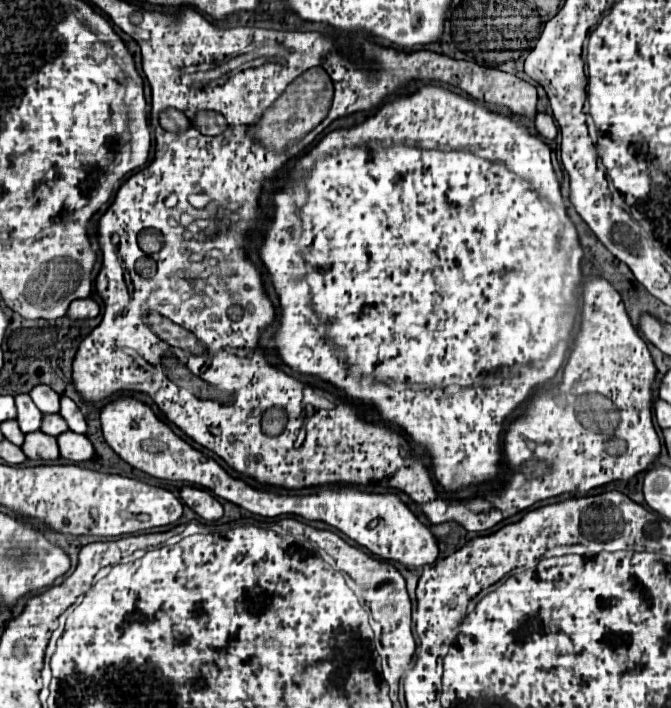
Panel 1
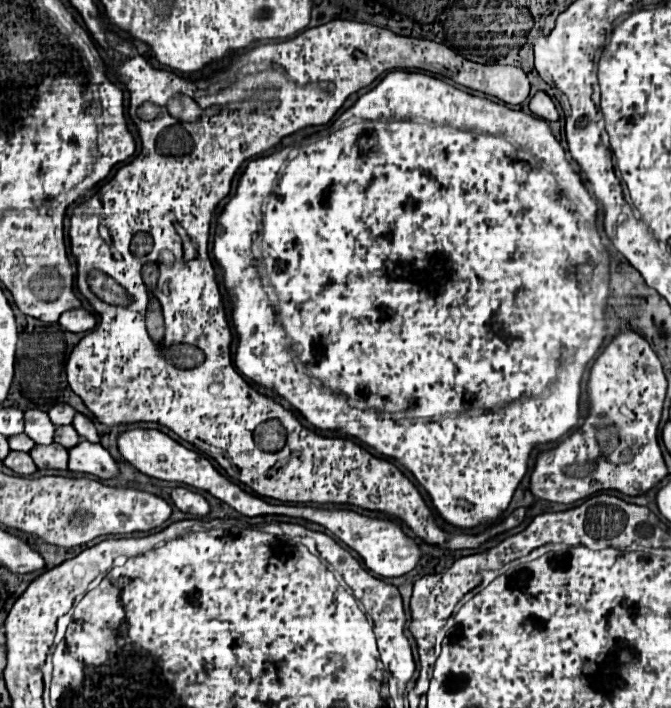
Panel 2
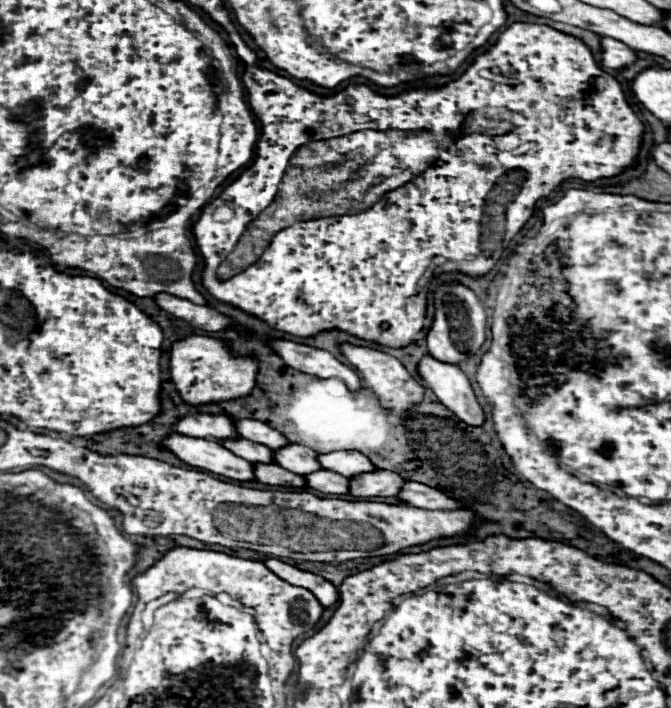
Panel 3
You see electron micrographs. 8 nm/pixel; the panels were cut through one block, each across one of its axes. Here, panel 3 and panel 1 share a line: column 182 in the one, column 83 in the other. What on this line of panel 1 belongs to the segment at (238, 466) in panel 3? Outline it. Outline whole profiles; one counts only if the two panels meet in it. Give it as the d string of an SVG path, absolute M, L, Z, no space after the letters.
M64 432L58 436L58 446L60 446L60 456L74 460L74 462L86 462L96 456L92 442L82 434L78 436L76 432Z

